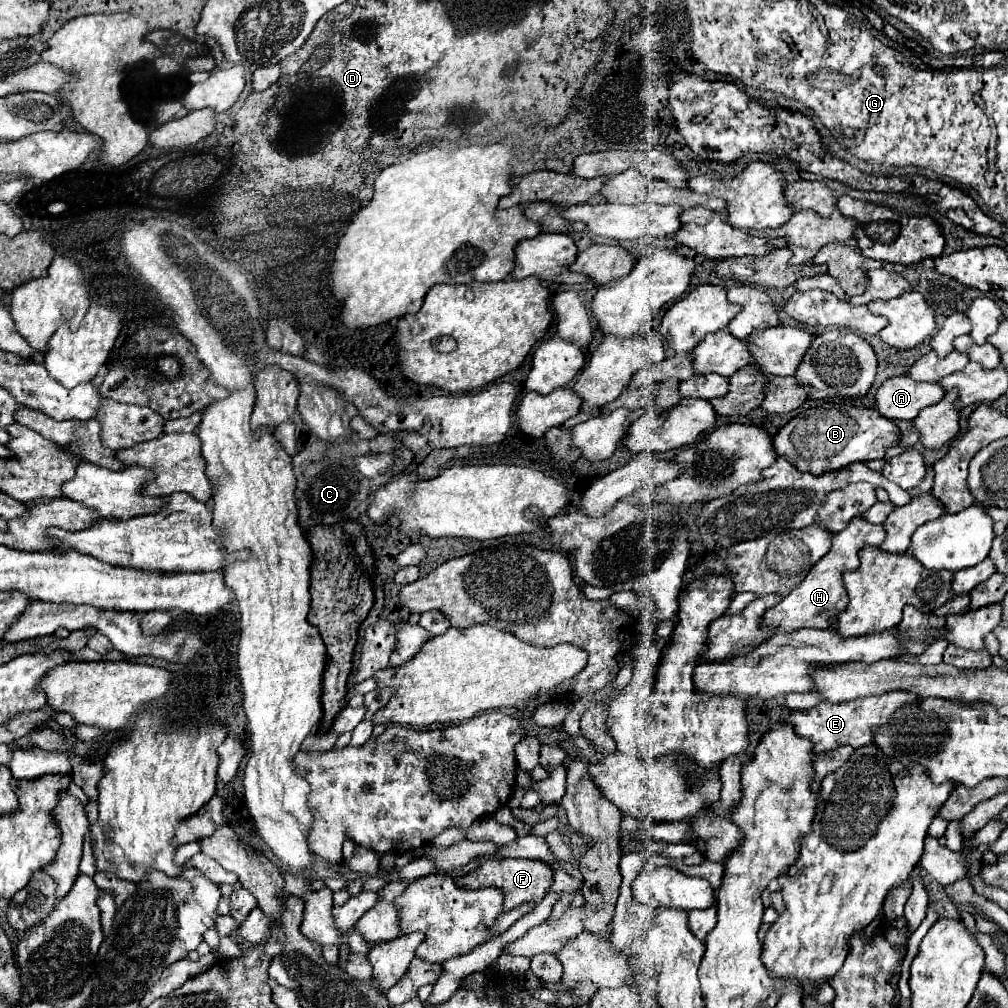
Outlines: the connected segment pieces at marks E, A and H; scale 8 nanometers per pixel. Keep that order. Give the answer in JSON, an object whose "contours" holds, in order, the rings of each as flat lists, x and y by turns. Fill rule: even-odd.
{"contours":[[[890,691,878,697,860,697,854,701,844,701,844,703,822,701,808,711,792,711,788,715,788,721,794,725,798,735,812,741,814,753,826,753,826,751,836,749,838,745,852,745,854,749,858,749,872,743,874,729,880,729,882,725,894,721,894,713,898,709,902,709,904,705,918,703,918,701,920,697,908,691]],[[898,375,882,383,876,393,878,411,890,419,916,419,916,415,944,397,940,383,918,383,912,377]],[[856,517,848,523,846,529,838,531,832,537,832,547,826,557,822,557,804,577,800,585,796,585,788,597,784,597,778,605,766,611,764,621,766,625,774,625,776,633,790,633,802,627,818,627,824,629,830,625,830,619,836,617,848,605,848,595,842,585,842,573,848,569,858,567,858,551,866,545,880,545,886,537,882,525,872,525,864,517]]]}

